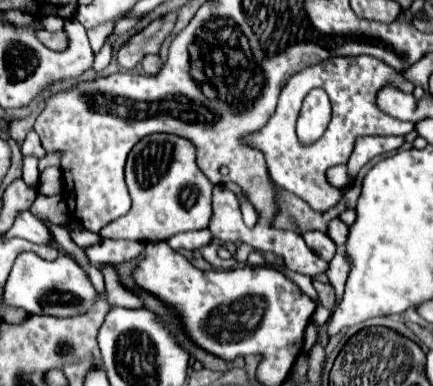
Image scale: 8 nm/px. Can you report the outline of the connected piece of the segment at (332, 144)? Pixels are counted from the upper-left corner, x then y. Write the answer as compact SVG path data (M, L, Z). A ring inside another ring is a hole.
M358 55L358 57L330 57L318 65L312 65L300 73L296 73L280 93L280 101L276 113L270 121L256 133L250 135L250 143L264 153L266 167L270 179L282 187L292 191L294 195L302 197L314 211L326 213L332 209L340 199L342 191L332 187L326 179L326 171L334 165L348 163L350 149L354 141L364 135L406 135L414 129L414 125L398 121L386 113L382 113L376 105L376 95L382 87L392 85L403 92L412 93L414 85L405 80L396 70L388 67L384 61ZM314 87L322 87L332 106L332 118L326 133L314 141L312 145L302 145L296 137L296 117L302 107L302 99Z

